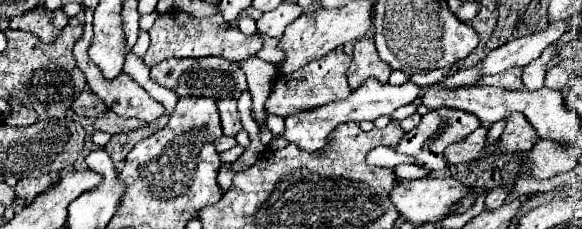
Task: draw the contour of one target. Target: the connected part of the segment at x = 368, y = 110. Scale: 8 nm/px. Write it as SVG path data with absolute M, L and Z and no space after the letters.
M374 78L366 80L360 88L354 88L350 90L348 98L346 100L338 100L334 104L326 104L322 108L310 108L310 112L294 112L294 116L288 116L286 118L286 128L284 128L284 138L288 142L296 142L302 150L308 150L308 152L316 152L320 150L330 132L342 124L342 122L362 122L362 120L376 120L378 116L386 114L390 116L398 106L404 106L404 104L410 104L414 102L416 98L420 98L422 90L420 86L414 86L410 82L406 84L400 84L400 86L392 86L392 84L382 84Z

